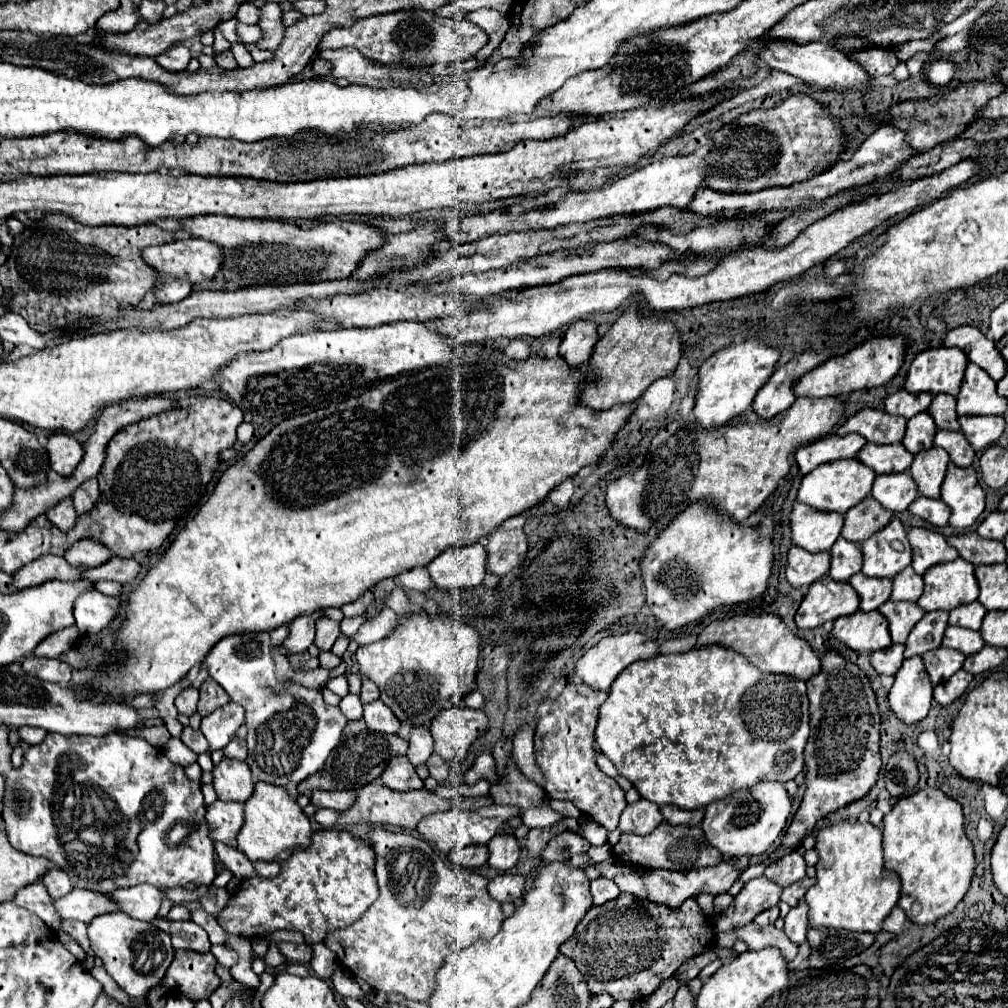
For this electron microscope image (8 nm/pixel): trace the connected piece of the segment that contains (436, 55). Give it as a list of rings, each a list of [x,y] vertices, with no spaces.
[[[412,10],[412,12],[394,12],[380,14],[358,20],[352,28],[330,30],[320,42],[318,50],[356,46],[366,58],[380,64],[398,64],[406,62],[408,66],[430,66],[430,64],[452,64],[470,60],[482,46],[486,46],[488,36],[482,28],[474,30],[474,36],[462,36],[458,32],[458,22],[454,18],[438,18],[434,12]]]

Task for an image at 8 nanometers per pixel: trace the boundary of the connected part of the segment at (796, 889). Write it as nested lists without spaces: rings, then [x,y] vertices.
[[[802,878],[802,880],[798,880],[798,882],[794,882],[794,884],[790,884],[790,886],[786,886],[784,888],[784,892],[782,892],[782,902],[786,902],[788,906],[798,906],[800,904],[800,900],[804,898],[804,894],[806,894],[806,890],[810,888],[810,886],[814,886],[816,884],[816,880],[814,878]]]

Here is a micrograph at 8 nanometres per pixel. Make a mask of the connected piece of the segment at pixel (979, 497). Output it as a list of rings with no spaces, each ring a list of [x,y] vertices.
[[[948,464],[946,478],[942,482],[942,500],[950,506],[950,526],[968,528],[984,512],[984,490],[978,484],[972,466],[958,468]]]

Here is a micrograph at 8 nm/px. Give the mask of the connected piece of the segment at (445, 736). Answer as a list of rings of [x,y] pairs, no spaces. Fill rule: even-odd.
[[[446,708],[430,724],[434,736],[434,752],[438,752],[446,762],[464,760],[472,742],[482,736],[488,726],[488,716],[482,710],[472,708]]]

